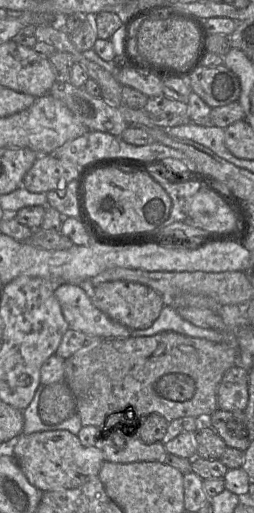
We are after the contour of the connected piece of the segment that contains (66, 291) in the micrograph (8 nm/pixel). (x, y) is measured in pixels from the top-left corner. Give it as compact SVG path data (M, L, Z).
M58 285L55 286L54 294L70 329L102 339L130 336L131 329L112 320L93 304L86 287Z

